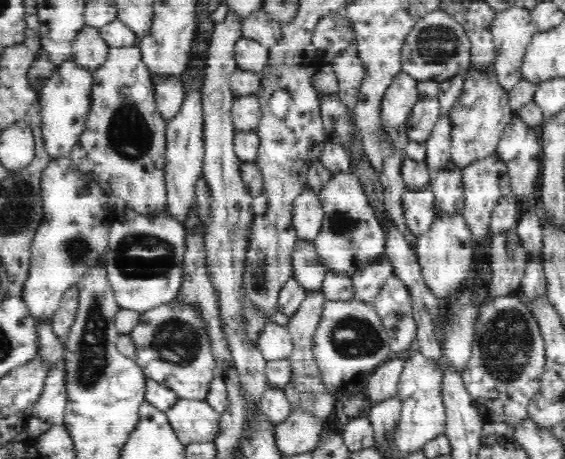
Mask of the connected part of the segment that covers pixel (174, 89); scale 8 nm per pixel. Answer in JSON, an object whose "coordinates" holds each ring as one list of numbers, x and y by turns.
{"coordinates":[[153,76,152,81,155,84,155,103,158,113,165,121,174,119,178,115,178,111,182,109,182,103,186,99,184,84,180,80,158,80]]}

